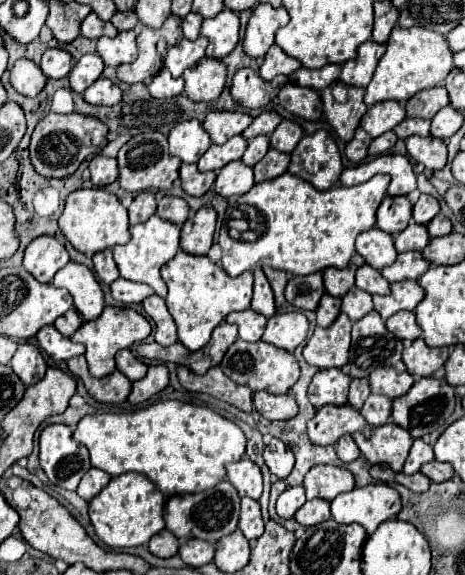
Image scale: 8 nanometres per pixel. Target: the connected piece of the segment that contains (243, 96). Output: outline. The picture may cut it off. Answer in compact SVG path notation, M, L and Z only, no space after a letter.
M240 68L232 80L232 98L244 108L262 108L272 98L276 98L278 90L288 82L286 76L278 76L272 82L260 78L260 74L252 68Z

